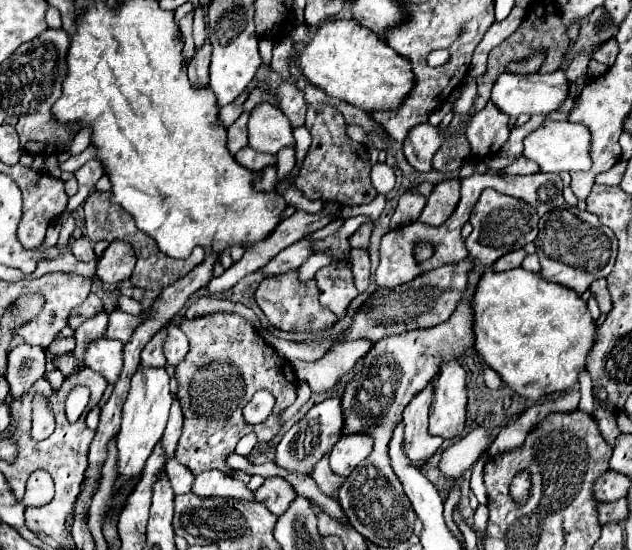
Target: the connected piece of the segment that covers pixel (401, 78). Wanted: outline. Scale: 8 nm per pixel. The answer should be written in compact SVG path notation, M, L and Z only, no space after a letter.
M357 20L323 22L301 50L297 66L301 74L327 96L345 100L365 112L395 110L415 84L409 62L391 50L377 34L359 26Z

